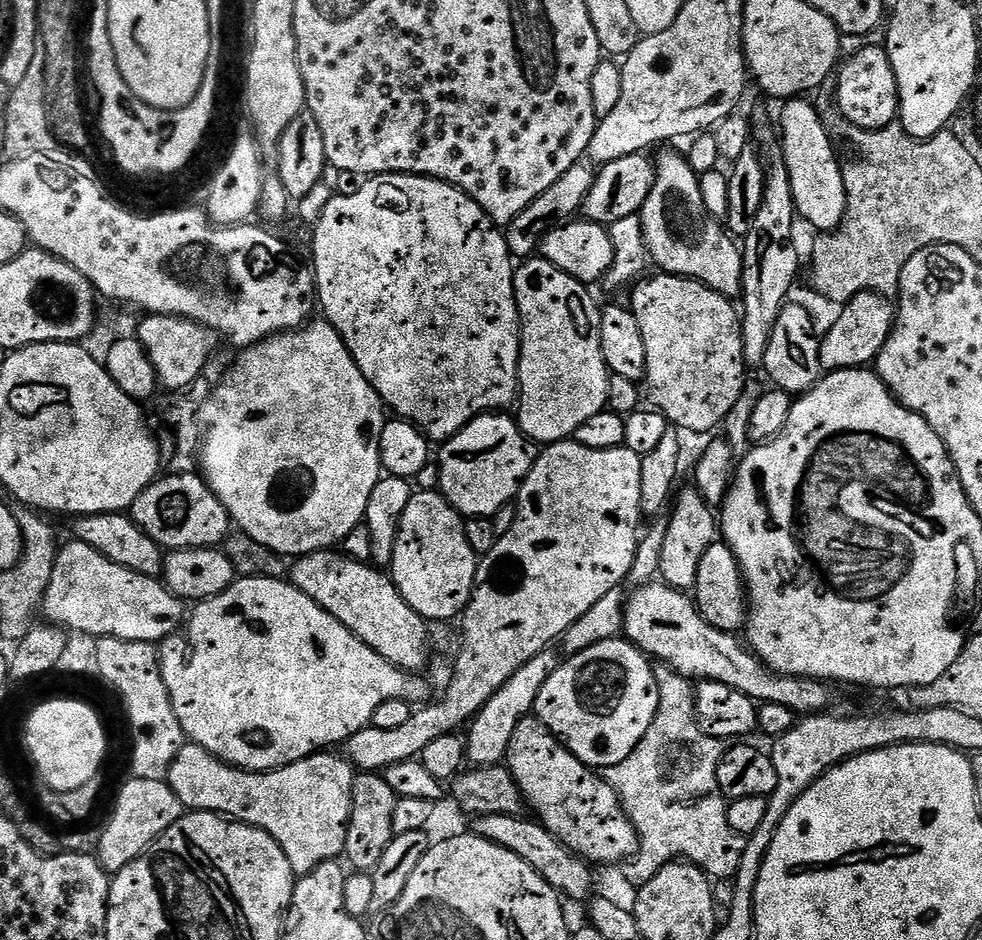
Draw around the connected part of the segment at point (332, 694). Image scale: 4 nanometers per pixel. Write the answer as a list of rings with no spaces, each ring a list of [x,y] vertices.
[[[242,576],[233,580],[230,587],[222,594],[212,596],[209,600],[201,600],[193,608],[196,609],[193,612],[191,609],[186,627],[175,636],[169,636],[159,645],[160,673],[166,682],[166,690],[174,706],[174,714],[182,726],[185,737],[234,768],[243,768],[245,772],[273,772],[276,768],[290,766],[302,758],[315,756],[318,752],[336,746],[332,744],[343,745],[351,736],[358,734],[358,730],[371,725],[374,710],[378,710],[382,702],[405,700],[413,706],[429,703],[428,684],[423,680],[423,675],[404,672],[398,666],[386,662],[382,654],[366,646],[366,642],[358,639],[346,626],[342,626],[338,618],[322,610],[318,602],[314,602],[314,598],[302,594],[302,590],[295,588],[287,579],[274,576]]]

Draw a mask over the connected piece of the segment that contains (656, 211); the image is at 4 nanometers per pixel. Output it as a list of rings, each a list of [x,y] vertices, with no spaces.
[[[664,152],[655,157],[654,186],[638,213],[647,255],[661,273],[697,280],[729,298],[741,295],[744,258],[737,241],[706,210],[702,202],[700,176],[683,155]]]

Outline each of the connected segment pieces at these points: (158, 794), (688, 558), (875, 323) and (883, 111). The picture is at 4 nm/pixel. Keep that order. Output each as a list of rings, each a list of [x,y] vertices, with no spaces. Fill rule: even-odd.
[[[128,778],[116,796],[112,817],[100,832],[98,859],[104,871],[115,874],[124,869],[130,861],[138,858],[167,828],[174,826],[186,809],[174,794],[171,786],[162,780],[138,780]]]
[[[688,486],[684,493],[675,497],[671,505],[672,517],[666,520],[666,542],[662,542],[662,562],[659,579],[671,588],[692,590],[698,578],[698,562],[711,544],[718,540],[718,516],[713,505],[707,504],[695,487]],[[676,504],[676,505],[675,505]]]
[[[863,292],[839,309],[836,321],[820,341],[820,366],[825,373],[843,368],[863,368],[871,365],[877,354],[886,346],[896,324],[897,305],[876,292]]]
[[[883,47],[860,48],[848,61],[846,60],[839,65],[838,75],[835,77],[839,115],[853,128],[864,130],[878,130],[893,123],[900,110],[900,99],[898,82],[894,78],[894,70],[890,66],[887,51]],[[839,72],[840,77],[838,77]]]

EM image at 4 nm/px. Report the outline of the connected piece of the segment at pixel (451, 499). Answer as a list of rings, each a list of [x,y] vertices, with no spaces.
[[[485,414],[476,416],[457,436],[451,436],[440,452],[440,485],[439,491],[445,500],[460,513],[461,517],[495,516],[502,506],[513,503],[520,485],[524,483],[534,466],[538,448],[533,441],[524,435],[515,419],[508,414]]]

